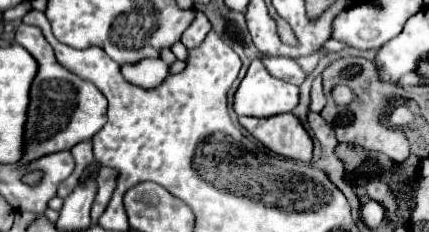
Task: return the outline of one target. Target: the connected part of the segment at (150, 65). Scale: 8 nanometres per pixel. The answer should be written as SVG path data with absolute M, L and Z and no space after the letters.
M162 59L138 61L138 65L120 65L122 75L139 87L156 87L168 75L168 65Z

